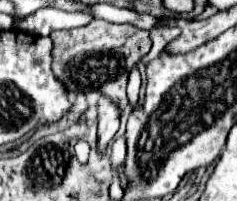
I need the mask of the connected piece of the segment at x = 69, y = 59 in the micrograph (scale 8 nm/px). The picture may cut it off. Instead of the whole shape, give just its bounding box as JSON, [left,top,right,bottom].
[51,19,151,111]

